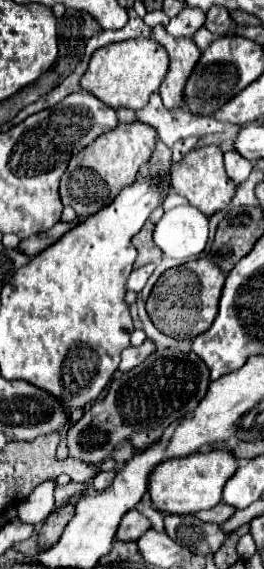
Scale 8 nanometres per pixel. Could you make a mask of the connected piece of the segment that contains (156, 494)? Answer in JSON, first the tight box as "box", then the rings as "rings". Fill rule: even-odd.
{"box":[150,450,238,514],"rings":[[[228,450],[196,452],[186,458],[172,458],[156,466],[150,476],[150,498],[156,510],[168,514],[194,514],[198,510],[210,510],[222,500],[222,488],[228,478],[238,470],[238,460]]]}

